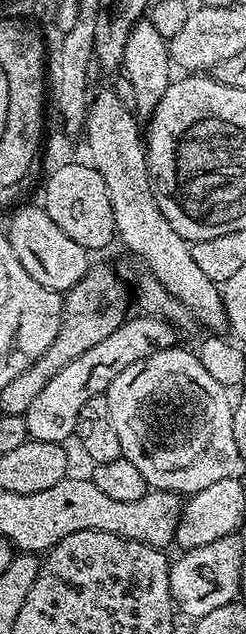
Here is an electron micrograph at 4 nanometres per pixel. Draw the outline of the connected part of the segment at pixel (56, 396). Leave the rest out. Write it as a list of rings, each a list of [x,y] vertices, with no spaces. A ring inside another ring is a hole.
[[[129,316],[111,335],[106,335],[102,343],[90,347],[90,351],[82,351],[76,359],[70,359],[44,387],[34,395],[30,407],[24,412],[26,427],[31,440],[46,443],[64,443],[67,437],[73,436],[78,411],[89,401],[107,394],[110,383],[130,367],[130,363],[138,363],[138,359],[146,359],[146,355],[154,355],[158,351],[166,351],[177,344],[178,330],[166,319]]]

